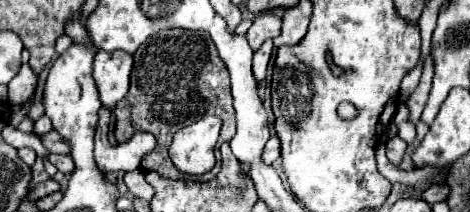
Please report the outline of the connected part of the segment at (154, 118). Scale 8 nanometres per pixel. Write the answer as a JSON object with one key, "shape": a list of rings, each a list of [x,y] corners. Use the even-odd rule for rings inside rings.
{"shape":[[[161,30],[153,34],[137,52],[133,54],[133,72],[131,72],[131,88],[127,96],[115,106],[115,140],[117,144],[127,142],[133,132],[151,132],[157,138],[157,146],[141,158],[143,170],[155,170],[161,176],[169,180],[199,180],[207,182],[217,176],[221,169],[220,146],[223,142],[231,140],[235,134],[235,110],[233,110],[233,98],[229,88],[229,72],[223,64],[223,60],[217,54],[217,46],[213,44],[209,32],[203,30]],[[203,116],[219,116],[222,127],[215,149],[216,164],[213,170],[197,175],[185,176],[181,174],[167,150],[171,144],[173,134],[193,124],[195,120]]]}

